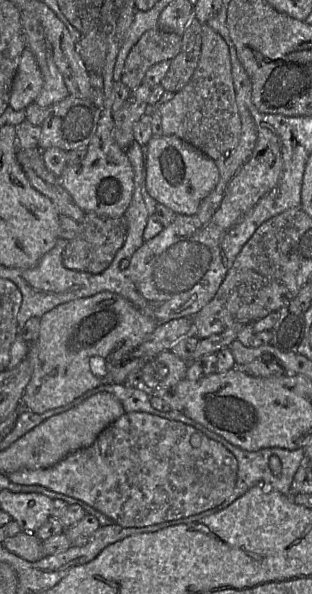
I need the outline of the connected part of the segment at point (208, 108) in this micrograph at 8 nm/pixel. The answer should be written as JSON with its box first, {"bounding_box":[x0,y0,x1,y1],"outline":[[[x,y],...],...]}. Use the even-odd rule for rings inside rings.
{"bounding_box":[146,23,242,161],"outline":[[[207,23],[202,24],[201,55],[188,84],[160,107],[147,105],[146,113],[159,111],[164,136],[176,136],[214,161],[239,143],[242,123],[236,103],[229,47]]]}

